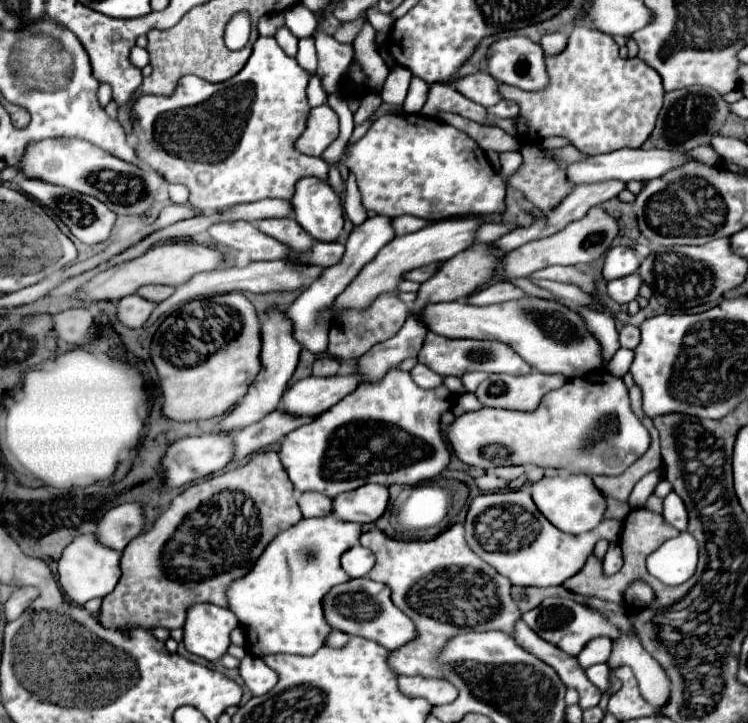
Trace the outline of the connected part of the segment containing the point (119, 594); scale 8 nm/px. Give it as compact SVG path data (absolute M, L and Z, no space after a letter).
M258 452L244 466L228 470L224 474L212 476L208 480L188 486L178 494L170 508L154 522L154 526L136 536L122 552L122 578L114 592L110 592L100 610L100 622L106 628L182 628L186 622L186 612L194 604L214 604L228 608L226 588L232 580L244 576L270 540L302 520L302 512L296 502L292 482L278 458L278 452Z

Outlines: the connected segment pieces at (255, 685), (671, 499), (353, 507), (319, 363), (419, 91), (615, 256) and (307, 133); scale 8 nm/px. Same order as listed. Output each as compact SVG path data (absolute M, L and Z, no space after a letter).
M250 654L242 658L240 676L254 696L264 696L278 682L278 674L272 668L268 668L262 658L256 658Z
M670 492L666 498L664 498L664 512L662 512L664 520L678 528L680 532L686 532L688 528L688 512L686 512L686 506L682 502L682 498L676 494L676 492Z
M360 486L352 492L344 492L334 498L334 514L340 520L372 524L376 522L388 506L388 488L386 486Z
M320 356L314 362L314 376L334 376L338 370L340 370L340 362L336 362L336 358Z
M412 78L410 90L408 90L408 96L406 96L406 100L404 100L402 110L404 110L404 112L420 112L422 106L424 106L424 102L426 102L426 98L428 98L428 88L430 88L430 86L428 86L424 80Z
M614 246L608 250L606 258L604 258L604 268L602 268L602 276L606 280L614 280L614 278L622 278L628 276L632 272L636 272L640 266L640 260L634 252L634 248L628 246Z
M316 106L310 110L308 126L295 142L296 149L306 155L315 156L316 141L319 144L331 142L339 134L339 120L336 112L328 106Z

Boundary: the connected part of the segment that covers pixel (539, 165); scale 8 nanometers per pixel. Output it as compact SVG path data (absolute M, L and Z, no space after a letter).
M522 146L520 154L524 156L524 164L508 178L508 184L520 190L536 208L550 212L574 188L566 180L564 166L546 158L538 146Z

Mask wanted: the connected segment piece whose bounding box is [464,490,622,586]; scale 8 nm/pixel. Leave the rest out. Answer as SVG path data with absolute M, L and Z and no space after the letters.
M510 490L476 496L470 504L464 528L468 546L514 586L560 586L584 566L600 538L618 542L622 522L602 520L596 530L586 534L564 534L546 522L526 490Z

